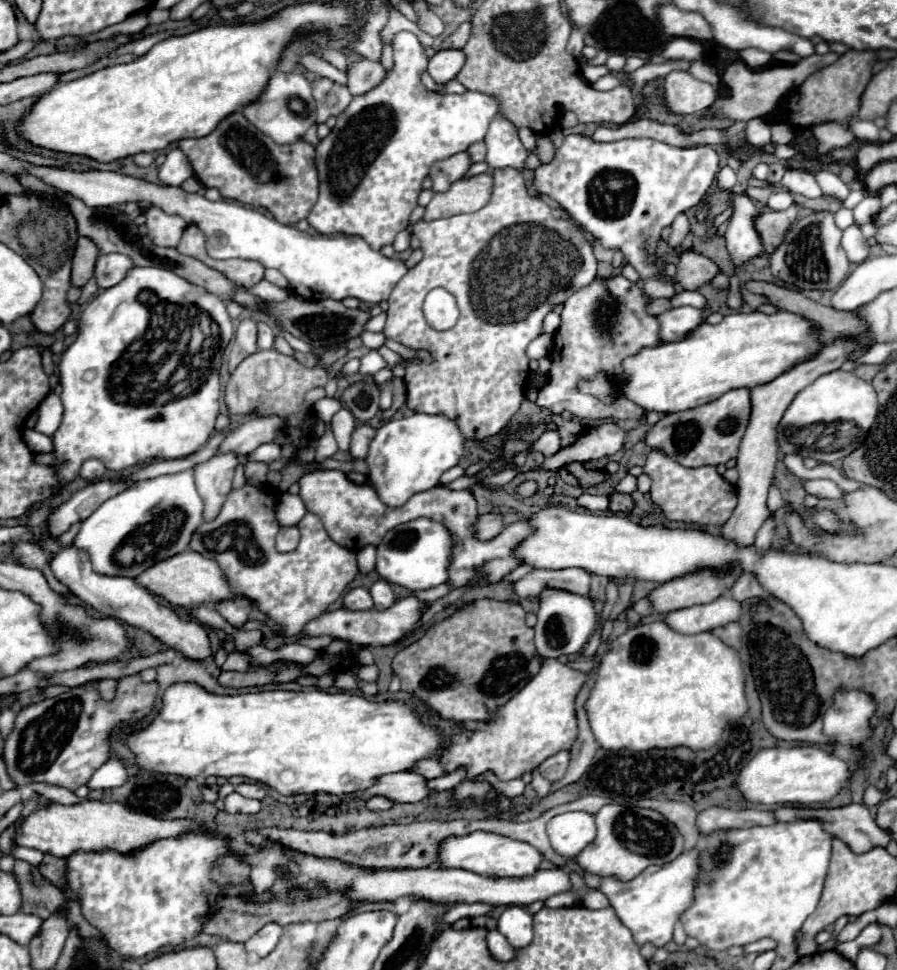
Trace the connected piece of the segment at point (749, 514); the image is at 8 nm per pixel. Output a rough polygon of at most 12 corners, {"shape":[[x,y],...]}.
{"shape":[[835,342],[751,390],[739,444],[739,504],[721,534],[753,542],[769,518],[777,426],[793,398],[841,368]]}

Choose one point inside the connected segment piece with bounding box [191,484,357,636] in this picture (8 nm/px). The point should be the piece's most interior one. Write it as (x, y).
(293, 588)

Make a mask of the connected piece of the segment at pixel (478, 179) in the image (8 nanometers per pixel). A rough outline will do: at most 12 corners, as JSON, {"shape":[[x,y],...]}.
{"shape":[[493,176],[461,178],[433,196],[423,218],[477,212],[489,202]]}

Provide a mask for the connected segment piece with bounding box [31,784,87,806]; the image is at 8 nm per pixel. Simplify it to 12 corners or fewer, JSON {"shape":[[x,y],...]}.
{"shape":[[31,784],[35,792],[57,804],[79,804],[73,792],[59,786]]}

